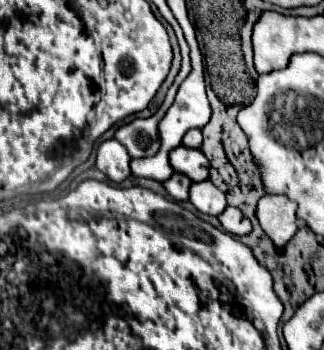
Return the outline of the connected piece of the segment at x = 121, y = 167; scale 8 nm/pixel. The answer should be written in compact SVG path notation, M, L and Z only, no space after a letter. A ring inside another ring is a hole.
M104 141L98 147L96 155L96 169L102 171L112 183L122 183L126 177L130 177L130 157L128 151L116 141Z

